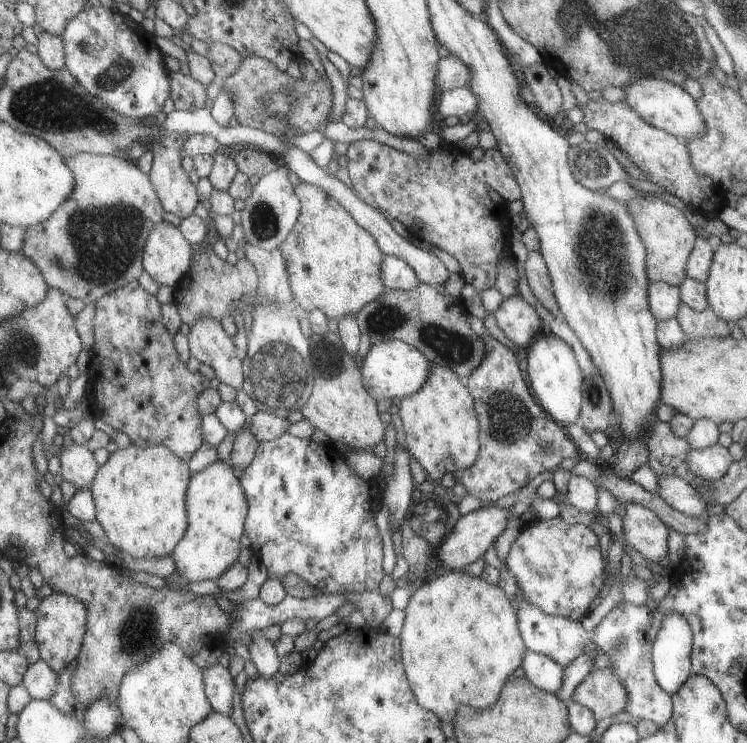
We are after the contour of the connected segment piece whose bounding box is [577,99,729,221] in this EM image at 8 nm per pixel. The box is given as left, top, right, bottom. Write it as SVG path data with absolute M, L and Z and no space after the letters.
M589 100L586 105L577 107L582 110L584 124L588 128L598 130L630 156L630 160L641 171L643 180L678 197L690 211L712 221L718 219L723 208L728 206L726 195L729 191L695 169L690 160L689 147L676 136L647 123L637 110L630 108L624 101Z

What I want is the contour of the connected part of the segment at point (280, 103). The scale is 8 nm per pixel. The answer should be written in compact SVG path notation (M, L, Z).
M244 57L240 67L226 80L220 81L232 96L233 112L240 125L262 130L270 135L282 135L293 129L311 133L329 123L333 106L333 91L329 80L324 76L316 82L295 81L286 72L281 72L266 58Z

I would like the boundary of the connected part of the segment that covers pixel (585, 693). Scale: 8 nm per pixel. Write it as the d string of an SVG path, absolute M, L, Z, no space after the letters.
M595 668L577 687L572 702L588 708L596 721L623 712L629 704L625 683L610 668Z

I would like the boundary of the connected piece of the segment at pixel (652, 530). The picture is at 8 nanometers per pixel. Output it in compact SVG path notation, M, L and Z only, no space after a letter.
M627 503L623 518L626 543L640 554L646 563L658 566L668 555L669 528L652 510Z

